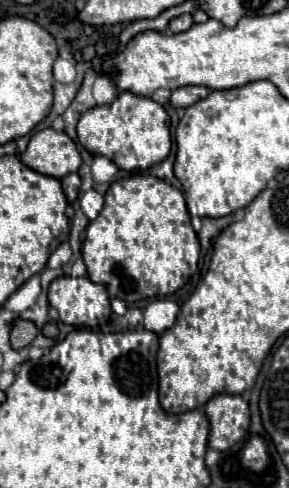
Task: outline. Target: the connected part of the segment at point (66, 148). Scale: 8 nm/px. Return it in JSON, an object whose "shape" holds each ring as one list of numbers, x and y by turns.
{"shape":[[52,128,34,134,20,158,28,168,58,180,76,172,82,164,76,144,66,136,66,132,56,132]]}

